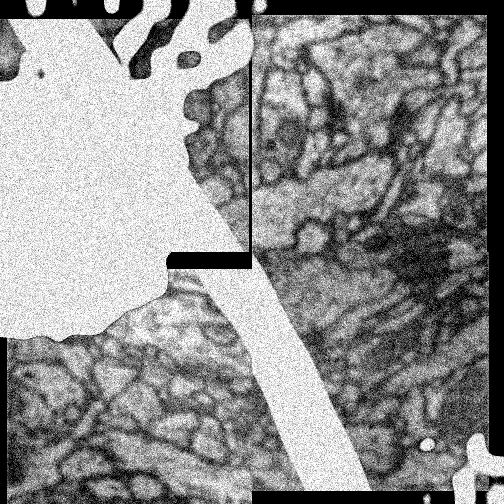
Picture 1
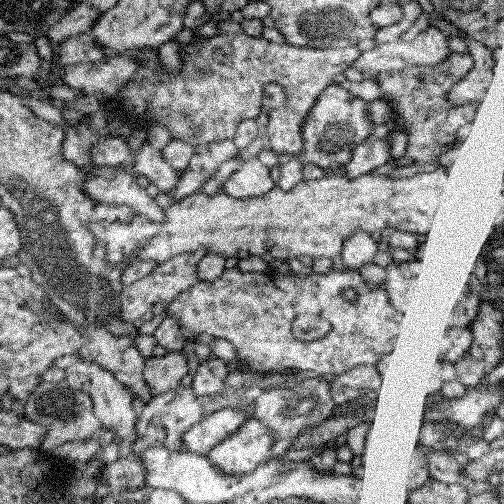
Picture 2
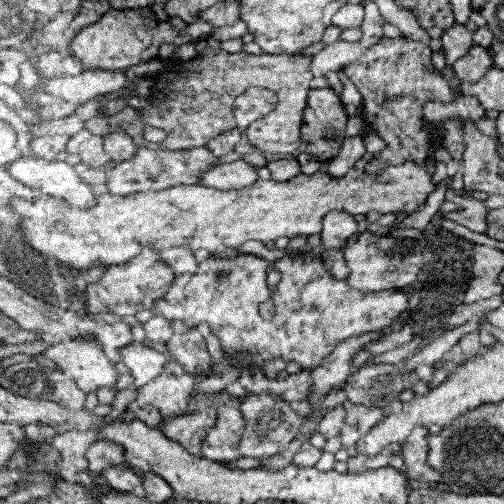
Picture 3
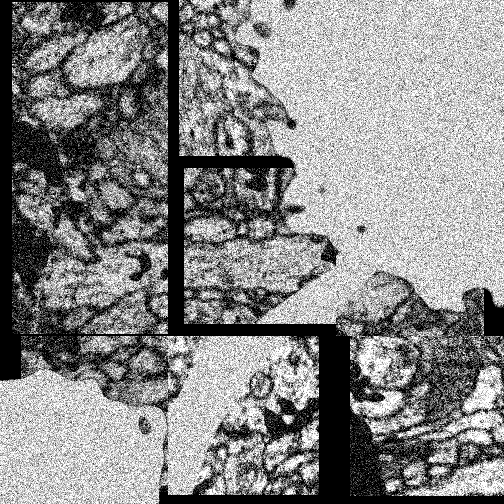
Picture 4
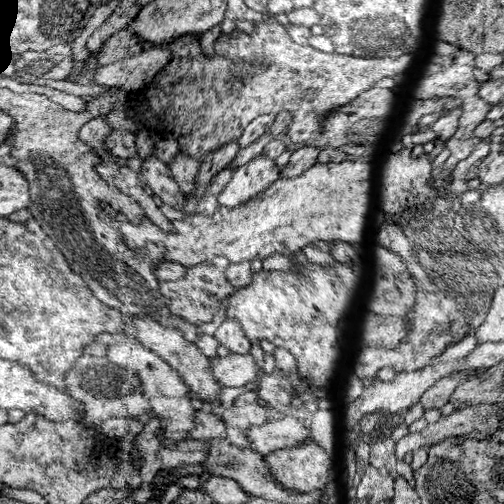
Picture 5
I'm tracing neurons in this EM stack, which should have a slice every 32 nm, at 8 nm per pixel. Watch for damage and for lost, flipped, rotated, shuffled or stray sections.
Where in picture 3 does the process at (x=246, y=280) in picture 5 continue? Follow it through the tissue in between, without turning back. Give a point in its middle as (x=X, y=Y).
(x=182, y=260)

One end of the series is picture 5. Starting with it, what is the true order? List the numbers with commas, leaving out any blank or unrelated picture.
5, 2, 4, 1, 3

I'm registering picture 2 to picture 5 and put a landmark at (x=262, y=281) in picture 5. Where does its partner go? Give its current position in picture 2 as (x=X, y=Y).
(x=230, y=277)

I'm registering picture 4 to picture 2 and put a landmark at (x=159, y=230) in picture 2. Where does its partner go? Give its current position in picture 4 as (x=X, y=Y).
(x=92, y=272)

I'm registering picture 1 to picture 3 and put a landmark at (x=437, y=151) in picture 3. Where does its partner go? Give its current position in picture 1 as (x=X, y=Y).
(x=403, y=136)

